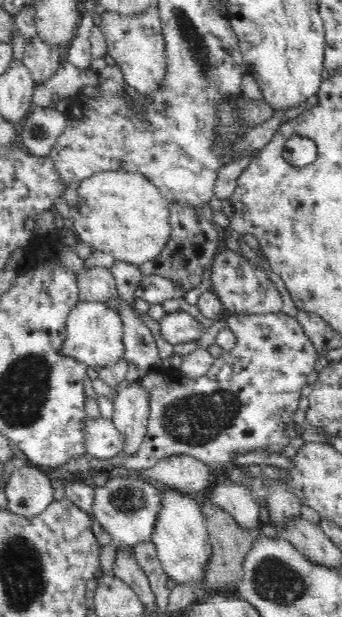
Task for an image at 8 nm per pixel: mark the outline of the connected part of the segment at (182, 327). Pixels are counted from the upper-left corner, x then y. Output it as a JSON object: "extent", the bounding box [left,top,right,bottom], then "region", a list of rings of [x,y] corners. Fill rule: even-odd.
{"extent":[159,310,206,344],"region":[[[182,310],[167,313],[159,323],[163,337],[171,344],[198,340],[206,330],[203,323]]]}

